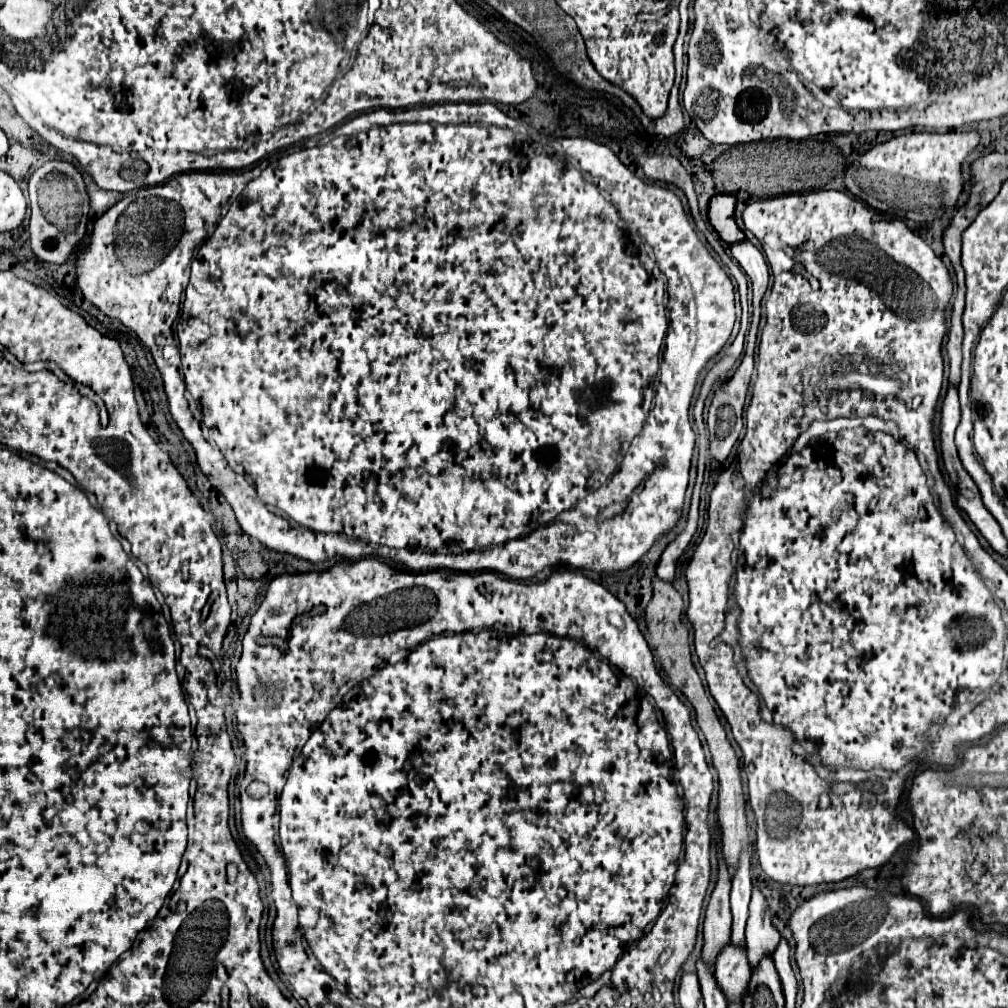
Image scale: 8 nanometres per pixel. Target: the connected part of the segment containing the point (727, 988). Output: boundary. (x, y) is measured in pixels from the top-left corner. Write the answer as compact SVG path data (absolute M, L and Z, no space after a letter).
M729 940L729 944L721 948L715 962L715 978L719 978L719 986L723 986L727 998L735 994L735 998L741 1000L749 976L751 976L751 966L747 960L747 948L737 946L733 940Z

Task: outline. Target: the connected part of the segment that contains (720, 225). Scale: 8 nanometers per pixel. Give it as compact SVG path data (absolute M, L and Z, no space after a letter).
M717 194L709 202L709 222L727 244L745 240L743 230L735 222L735 204L737 198L733 194Z

